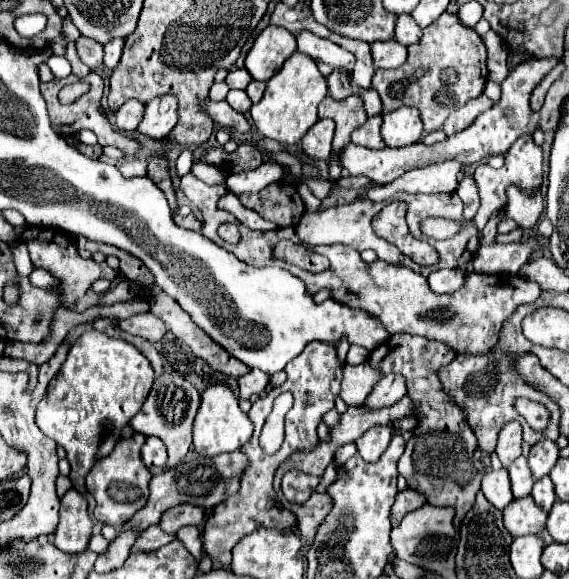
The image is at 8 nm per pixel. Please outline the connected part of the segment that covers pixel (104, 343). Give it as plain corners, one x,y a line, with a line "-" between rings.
91,329
71,345
67,361
37,405
35,423
47,437
67,451
67,461
71,463
69,477
73,487
81,493
88,493
85,475
95,461
105,457
105,453
109,453
119,441
121,429
127,425
129,417
141,409
151,385
153,367
131,343

